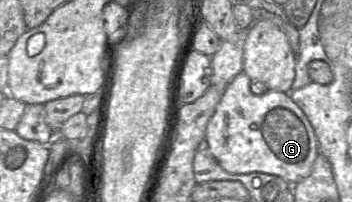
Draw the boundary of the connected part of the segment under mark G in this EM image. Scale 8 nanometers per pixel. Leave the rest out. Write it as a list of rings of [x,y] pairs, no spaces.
[[[243,71],[226,86],[207,124],[205,140],[226,172],[231,174],[261,172],[277,175],[291,185],[310,175],[314,161],[319,154],[319,144],[313,127],[304,112],[291,99],[290,93],[268,90],[262,95],[256,95],[251,91],[249,76]]]

